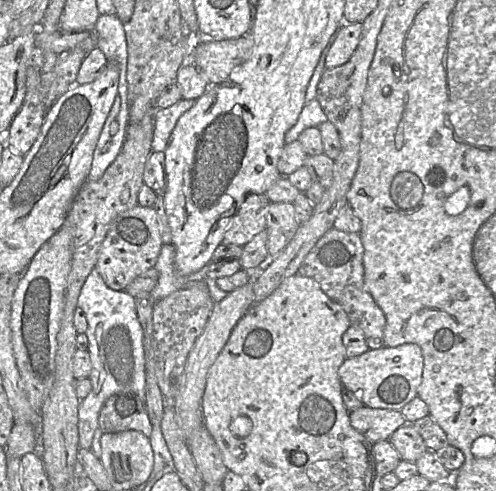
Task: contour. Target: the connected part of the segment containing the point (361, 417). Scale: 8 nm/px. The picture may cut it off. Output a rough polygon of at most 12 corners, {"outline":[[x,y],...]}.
{"outline":[[361,406],[350,425],[369,442],[406,423],[400,410]]}

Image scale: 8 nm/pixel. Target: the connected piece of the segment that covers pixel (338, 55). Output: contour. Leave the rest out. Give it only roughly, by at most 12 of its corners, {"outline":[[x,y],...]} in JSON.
{"outline":[[344,23],[325,68],[345,64],[356,50],[362,23]]}

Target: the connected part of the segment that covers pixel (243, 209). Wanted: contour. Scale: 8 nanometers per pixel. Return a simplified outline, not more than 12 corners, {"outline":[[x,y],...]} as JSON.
{"outline":[[250,194],[222,244],[244,247],[266,230],[270,201]]}

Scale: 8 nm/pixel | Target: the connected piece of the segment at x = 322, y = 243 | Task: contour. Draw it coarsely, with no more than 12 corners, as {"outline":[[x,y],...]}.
{"outline":[[329,229],[298,274],[315,280],[384,346],[386,319],[364,285],[359,233]]}

